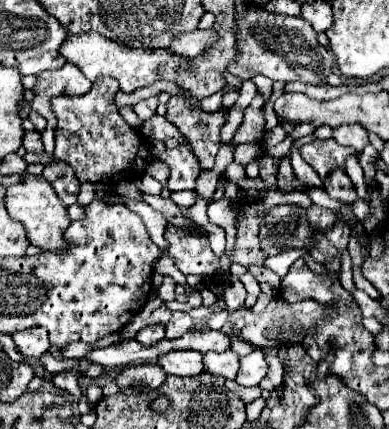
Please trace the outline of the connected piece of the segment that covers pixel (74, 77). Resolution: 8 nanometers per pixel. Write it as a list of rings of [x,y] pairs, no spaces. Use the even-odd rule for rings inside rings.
[[[65,64],[59,70],[45,70],[39,74],[37,84],[35,84],[35,100],[33,100],[33,110],[37,110],[41,116],[45,116],[47,120],[47,128],[41,132],[43,148],[47,152],[53,152],[55,146],[55,116],[49,108],[49,100],[53,96],[77,96],[77,94],[85,94],[91,88],[91,82],[83,76],[83,72],[73,66],[73,64]]]

